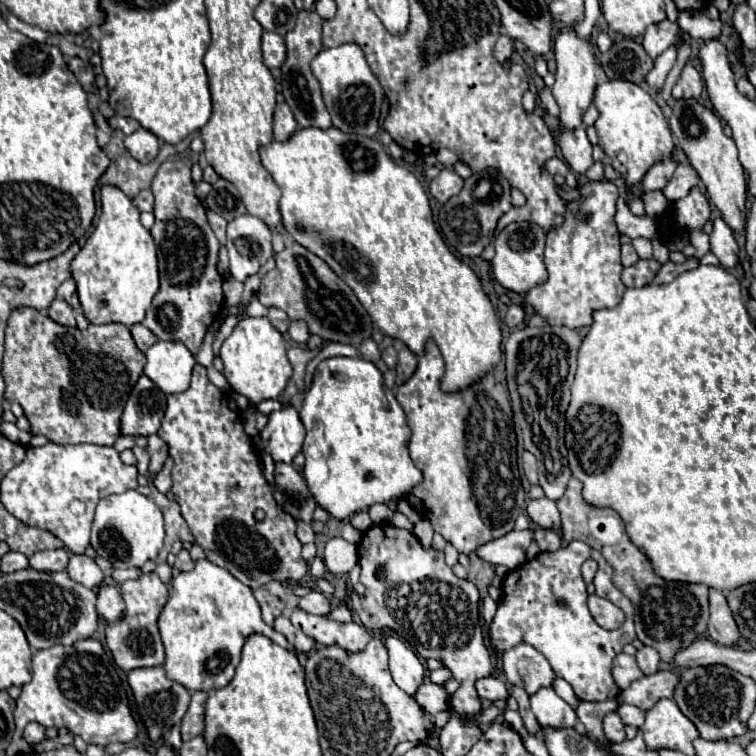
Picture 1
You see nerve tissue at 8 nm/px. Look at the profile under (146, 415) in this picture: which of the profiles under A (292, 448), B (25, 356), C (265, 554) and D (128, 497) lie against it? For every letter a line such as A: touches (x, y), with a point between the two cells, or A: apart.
A: apart
B: touches (126, 401)
C: touches (163, 414)
D: apart

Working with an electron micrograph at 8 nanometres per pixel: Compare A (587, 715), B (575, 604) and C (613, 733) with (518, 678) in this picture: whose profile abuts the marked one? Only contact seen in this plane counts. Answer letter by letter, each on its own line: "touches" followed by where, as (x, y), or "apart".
A: apart
B: touches (537, 651)
C: apart

